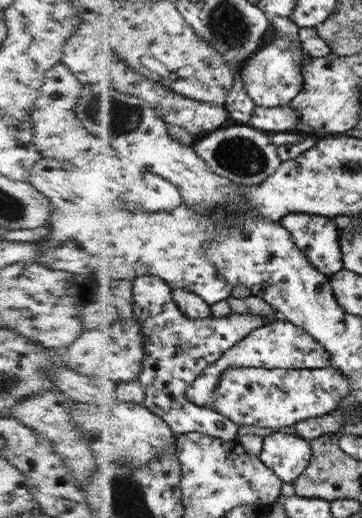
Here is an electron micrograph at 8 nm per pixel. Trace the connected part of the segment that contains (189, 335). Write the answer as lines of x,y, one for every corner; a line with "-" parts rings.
152,274
138,277
122,295
129,313
135,314
144,324
147,361
139,378
147,392
144,405
160,415
177,435
200,432
225,440
238,439
239,426
234,421
209,406
196,404
187,394
189,388
224,354
256,329
268,324
268,317
232,313
215,319
192,319
180,309
172,284

